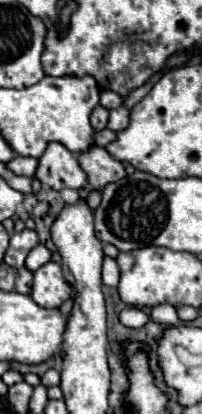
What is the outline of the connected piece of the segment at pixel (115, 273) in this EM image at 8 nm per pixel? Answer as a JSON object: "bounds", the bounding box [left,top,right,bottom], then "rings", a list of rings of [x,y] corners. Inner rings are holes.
{"bounds":[102,257,120,287],"rings":[[[105,257],[102,264],[102,280],[103,283],[117,287],[120,278],[120,270],[116,260],[113,258]],[[112,278],[112,280],[108,280]]]}

